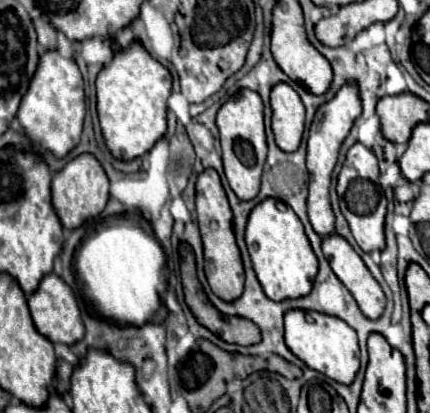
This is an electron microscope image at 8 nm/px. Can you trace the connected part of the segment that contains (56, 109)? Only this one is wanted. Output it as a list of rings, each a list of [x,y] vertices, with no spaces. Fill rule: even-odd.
[[[44,51],[18,109],[22,131],[38,141],[44,149],[52,151],[56,157],[64,157],[80,141],[84,115],[84,79],[76,61],[72,57],[62,57],[58,51]]]

